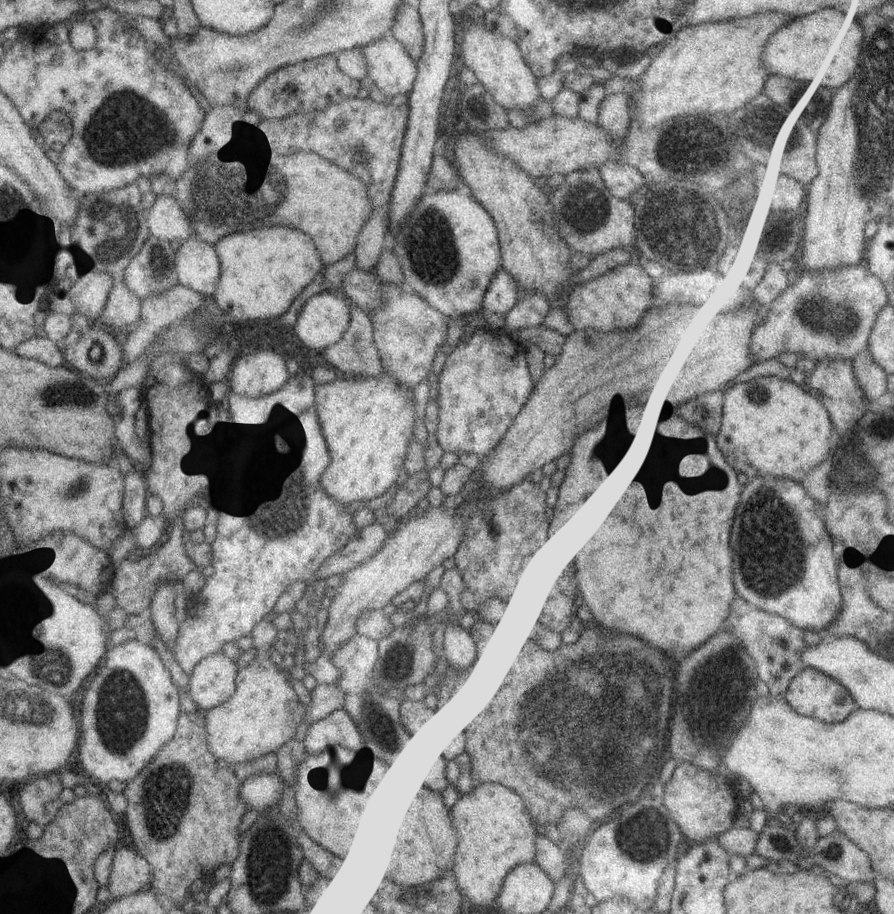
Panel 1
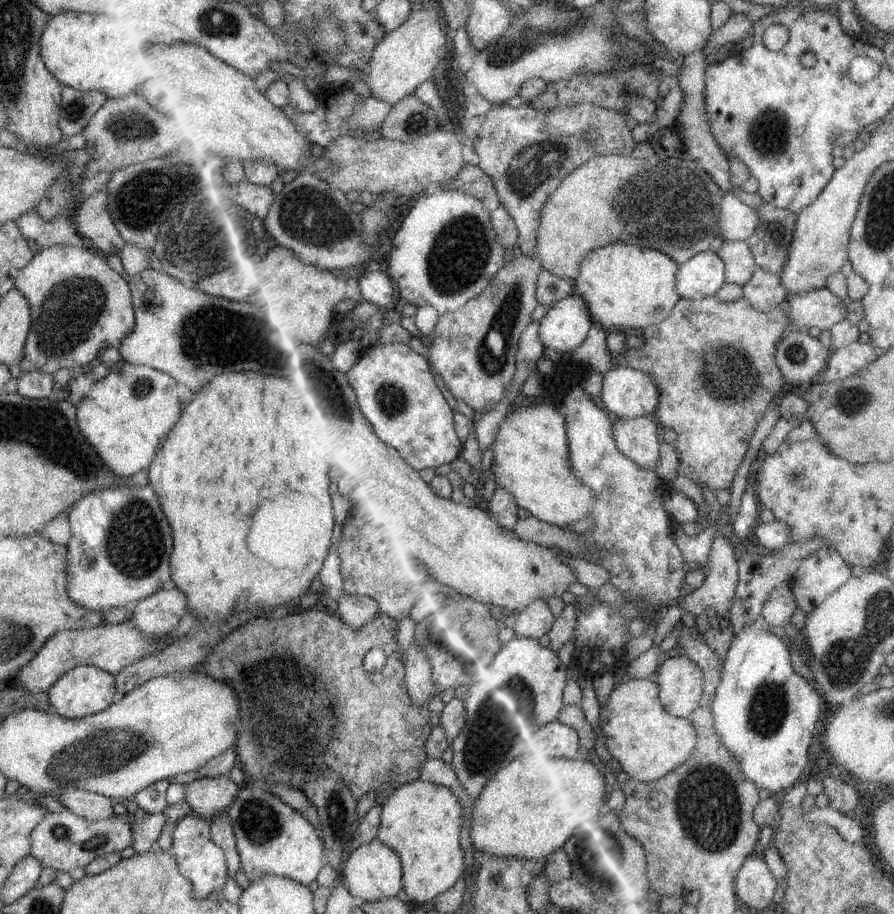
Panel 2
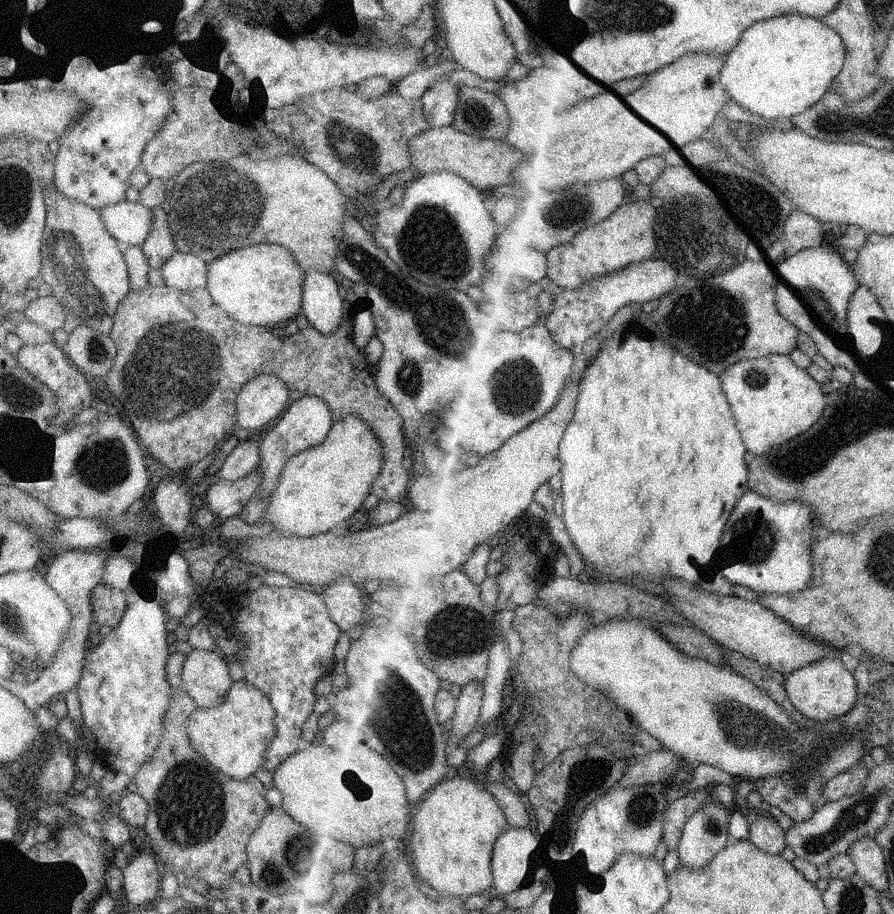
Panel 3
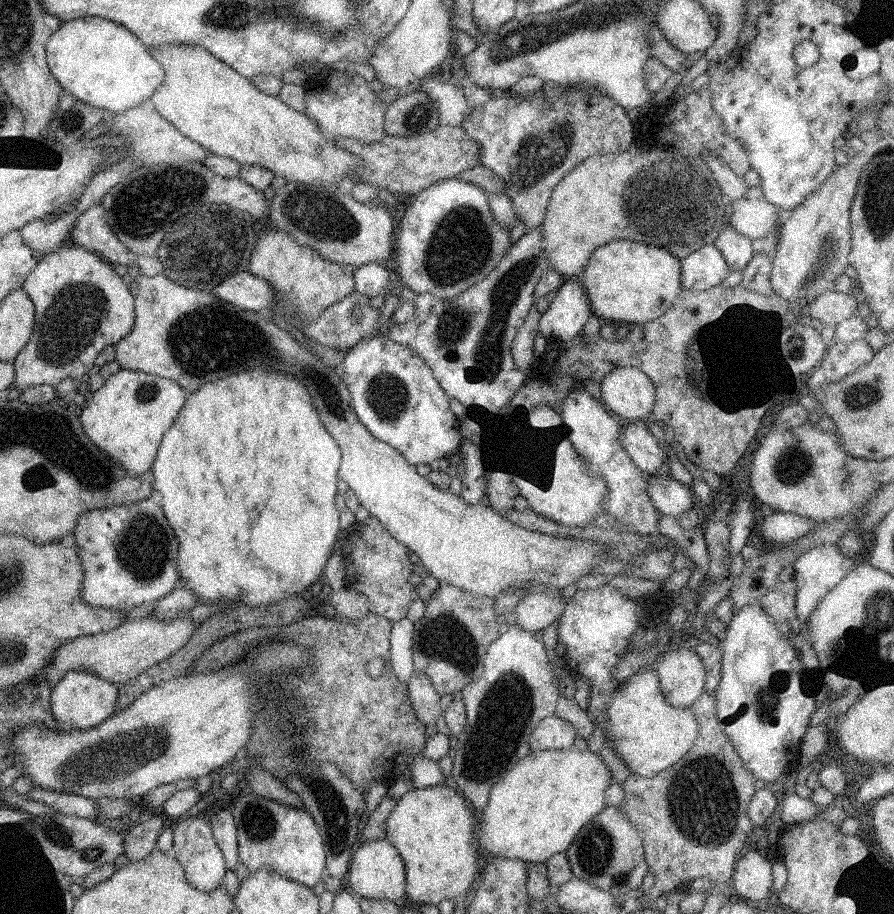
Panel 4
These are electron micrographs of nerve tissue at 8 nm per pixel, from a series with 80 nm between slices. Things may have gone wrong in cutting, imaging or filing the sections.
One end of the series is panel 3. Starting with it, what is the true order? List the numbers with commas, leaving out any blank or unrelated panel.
3, 4, 2, 1

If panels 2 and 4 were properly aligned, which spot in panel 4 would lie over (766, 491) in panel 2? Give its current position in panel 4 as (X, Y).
(763, 486)

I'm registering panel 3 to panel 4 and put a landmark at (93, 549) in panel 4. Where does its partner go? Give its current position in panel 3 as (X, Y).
(810, 536)

